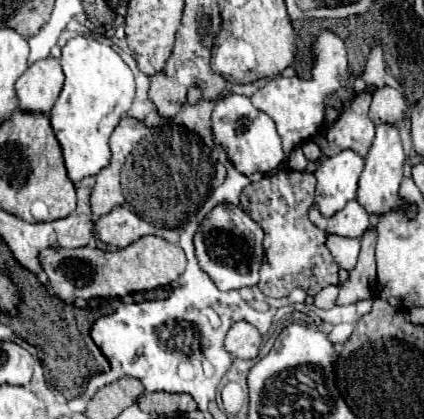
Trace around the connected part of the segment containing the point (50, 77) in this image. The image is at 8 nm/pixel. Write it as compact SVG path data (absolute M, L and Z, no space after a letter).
M54 56L42 58L28 66L28 70L16 80L16 94L20 108L28 112L48 114L58 100L64 84L64 72L60 60Z

